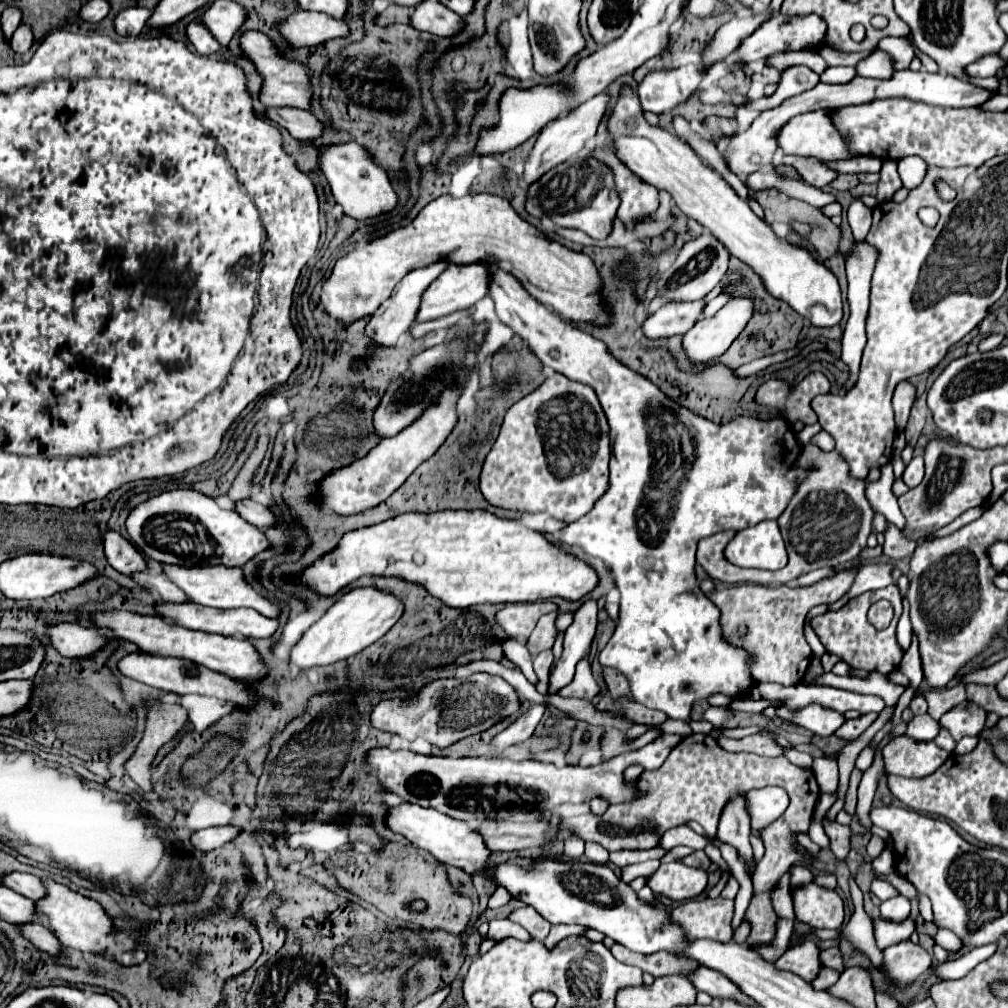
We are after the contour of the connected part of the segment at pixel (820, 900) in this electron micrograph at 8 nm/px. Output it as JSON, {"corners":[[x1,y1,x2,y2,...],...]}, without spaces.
{"corners":[[807,884,791,890,795,920,807,924,813,930,841,928,845,910,843,900,835,890,827,890,817,884]]}

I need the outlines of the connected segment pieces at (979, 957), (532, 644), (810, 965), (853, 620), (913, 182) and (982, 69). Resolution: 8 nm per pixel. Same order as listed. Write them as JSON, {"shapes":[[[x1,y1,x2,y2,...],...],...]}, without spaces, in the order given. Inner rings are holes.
{"shapes":[[[997,942,979,946,979,948,973,948,973,950,969,950,965,956,957,958,957,960,953,960,953,962,935,964,935,966,932,966,933,978,937,978,937,980,959,980,959,978,967,976,979,962,983,962,983,960,987,960,991,954,995,954,995,950,997,950]],[[549,612,537,622,537,626,535,626,535,630,533,630,533,634,529,636,529,642,527,642,527,648,529,648,531,654,539,654,543,650,553,648,555,638,559,634,559,630,555,626,555,618,557,618,557,612]],[[807,940,803,944,793,946,787,952,783,952,783,956,777,958,775,966,799,974,805,982,813,982,821,970,819,954,821,954,819,944,813,940]],[[887,586,881,590,873,590,873,592,865,592,853,600,849,600,841,610,837,612,827,612,823,616,813,618,811,626,815,630,815,634,819,636,821,644,825,646,825,650,829,654,837,654,841,656,849,666,853,668,865,668,871,672,881,672,881,674,889,674,893,670,899,668,899,662,903,658,903,648,897,642,895,636,895,628,897,628,897,620,901,616,901,594,895,586],[877,600,889,600,891,606,895,608,895,620,891,622,891,626,887,630,875,630,873,624,869,624,867,620,867,610,871,608,871,604,875,604]],[[903,158,899,162,899,174,903,186,919,186,927,174,927,164,921,158]],[[987,54,987,56,981,56,977,62,969,64,969,74,989,78,989,76,995,76,1005,64,1007,60,1003,60,999,54]]]}

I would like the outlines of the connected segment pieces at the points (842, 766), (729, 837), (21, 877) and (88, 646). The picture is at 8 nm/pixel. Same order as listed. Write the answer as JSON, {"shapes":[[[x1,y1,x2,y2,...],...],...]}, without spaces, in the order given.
{"shapes":[[[885,708,885,710,879,714,879,718,867,728,867,732,865,732,861,738,849,742,849,744,839,752,839,756,837,756,837,764,839,764,839,788,837,788,837,800,835,800,835,806,837,806,839,810,843,808,845,792,847,792,847,784,849,784,849,776,851,776,851,772,853,772,853,768,855,768,855,760,857,760,859,752,871,742,871,738,883,728,883,724,885,724,891,716,893,716,893,710]],[[735,798,725,806,725,810,721,814,717,838,721,842,735,846,747,872,753,874,755,856,753,856,753,848,749,844,749,832,751,832,751,826,749,826,749,814,745,812,745,802,743,802,743,798]],[[13,872,9,876,5,876,5,882,3,882,7,888,15,890,17,894,29,898,29,900,41,900,45,898,45,886,43,882,37,878,37,876,31,876,31,874,23,874,23,872]],[[77,622,51,626,49,634,55,650,67,658,91,658,107,644,109,638,109,634,79,626]]]}

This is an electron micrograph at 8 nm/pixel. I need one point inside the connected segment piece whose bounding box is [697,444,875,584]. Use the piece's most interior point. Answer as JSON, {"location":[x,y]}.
{"location":[827,523]}

